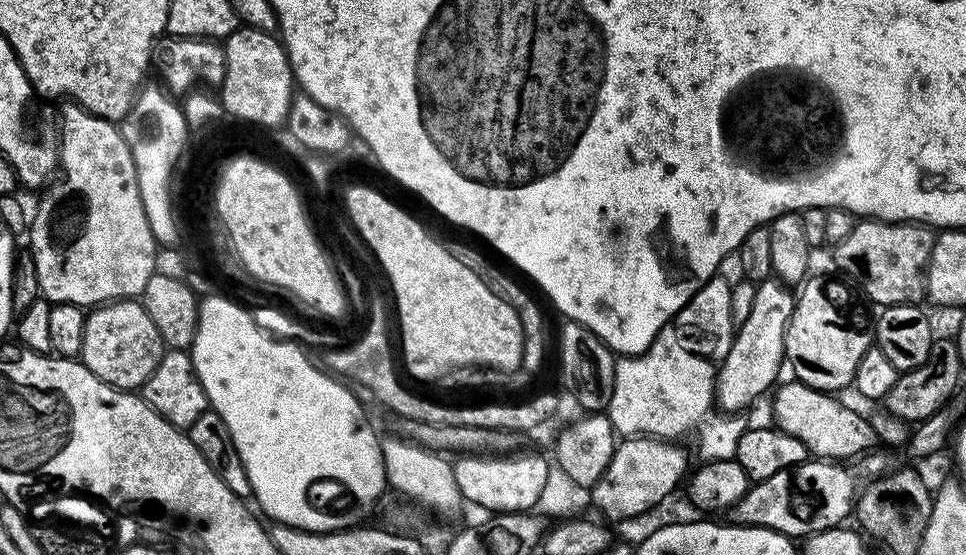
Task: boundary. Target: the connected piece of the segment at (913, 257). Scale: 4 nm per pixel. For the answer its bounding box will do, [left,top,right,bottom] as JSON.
[835,218,935,308]

